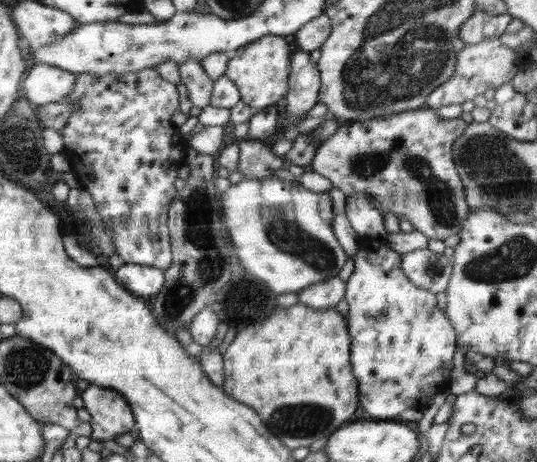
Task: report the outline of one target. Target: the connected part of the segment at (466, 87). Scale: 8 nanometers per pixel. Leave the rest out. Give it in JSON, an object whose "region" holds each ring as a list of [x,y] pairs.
{"region":[[[499,37],[484,39],[476,44],[466,44],[464,50],[460,49],[460,53],[456,55],[452,77],[428,94],[426,105],[435,109],[449,104],[462,104],[474,100],[480,94],[484,95],[486,90],[498,90],[500,86],[511,82],[518,71],[519,62],[515,50],[502,45]]]}

